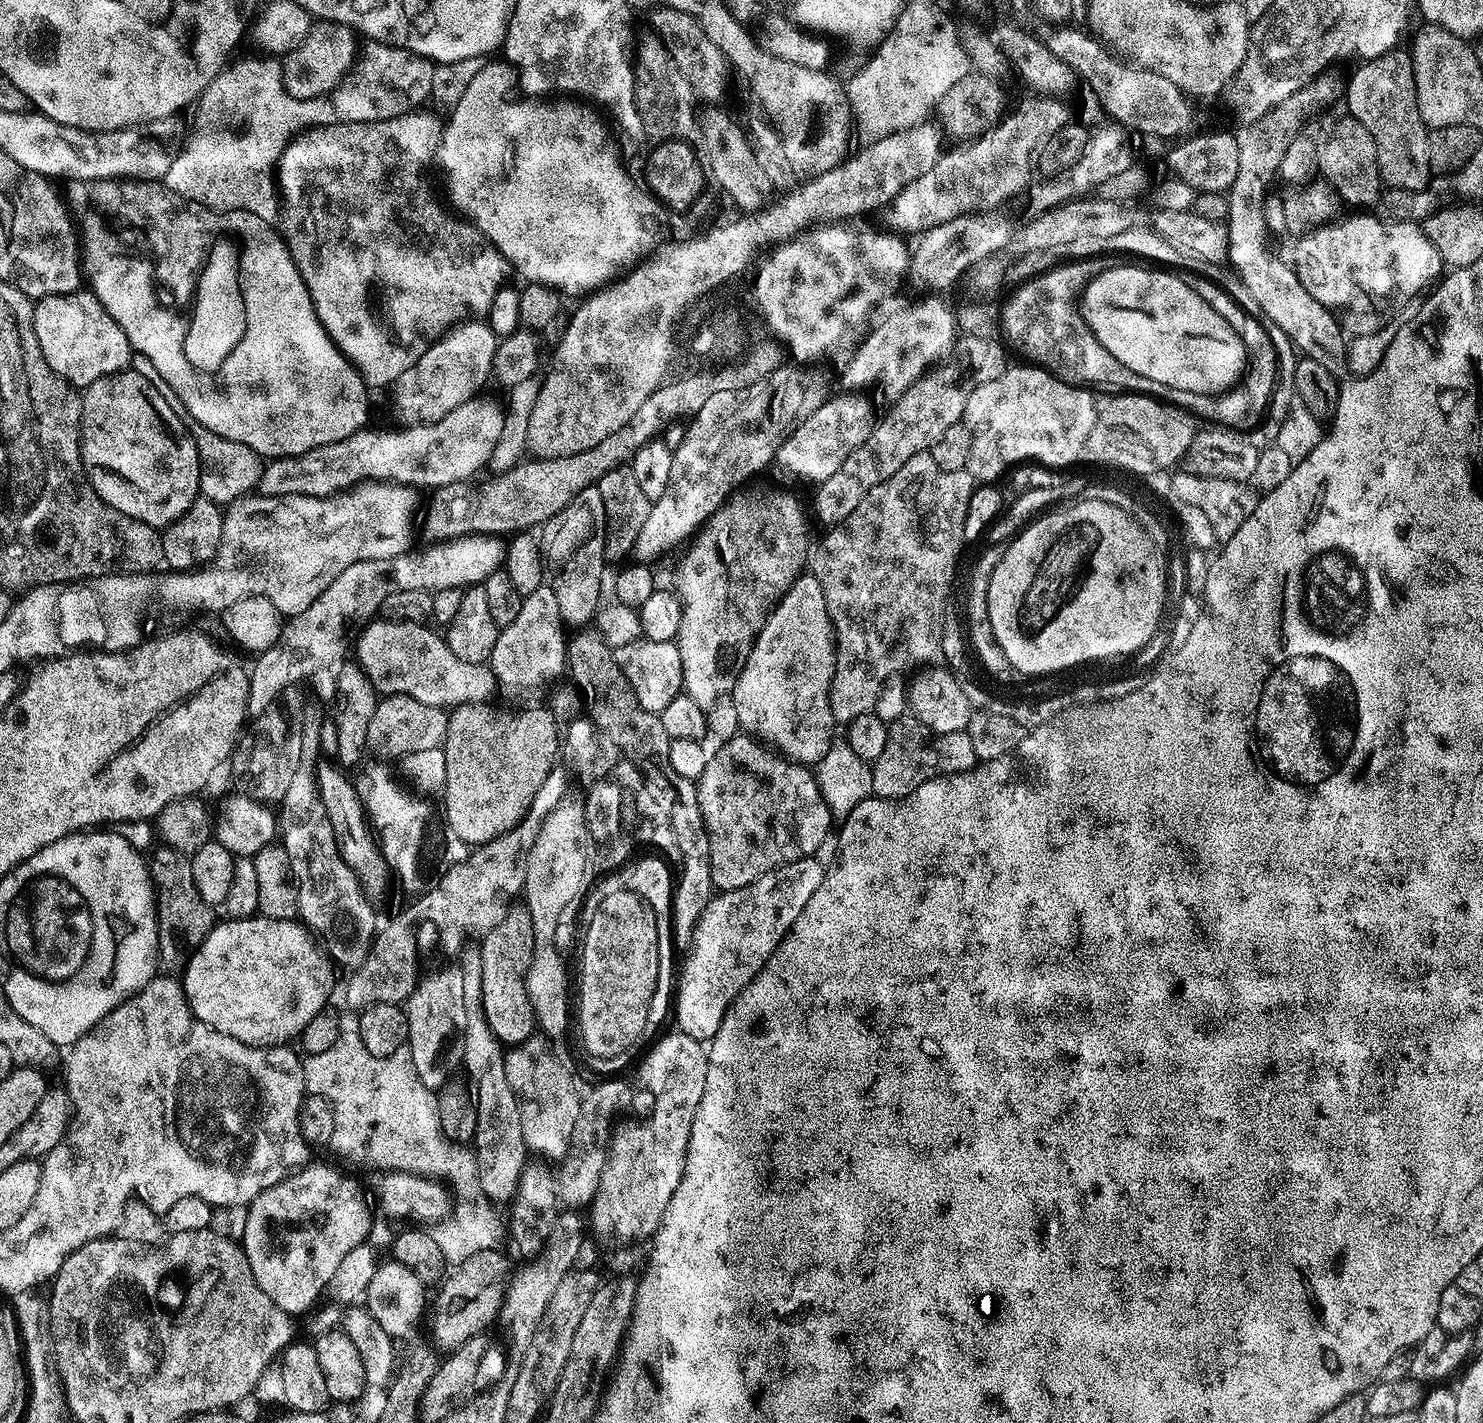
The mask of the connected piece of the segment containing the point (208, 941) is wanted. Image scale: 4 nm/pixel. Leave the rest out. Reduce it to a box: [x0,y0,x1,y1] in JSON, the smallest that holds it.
[182,914,332,1048]

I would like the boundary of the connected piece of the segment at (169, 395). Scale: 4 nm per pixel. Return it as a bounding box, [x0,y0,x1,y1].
[130,354,264,506]

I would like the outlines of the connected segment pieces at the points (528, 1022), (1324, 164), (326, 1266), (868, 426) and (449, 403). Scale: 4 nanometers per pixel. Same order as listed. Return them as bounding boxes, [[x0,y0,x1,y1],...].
[[479,906,534,1046],[1320,114,1382,210],[242,1163,372,1318],[774,394,874,484],[391,318,498,426]]

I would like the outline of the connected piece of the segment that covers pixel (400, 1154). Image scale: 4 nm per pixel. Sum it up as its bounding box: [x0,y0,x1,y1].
[304,1030,506,1266]

